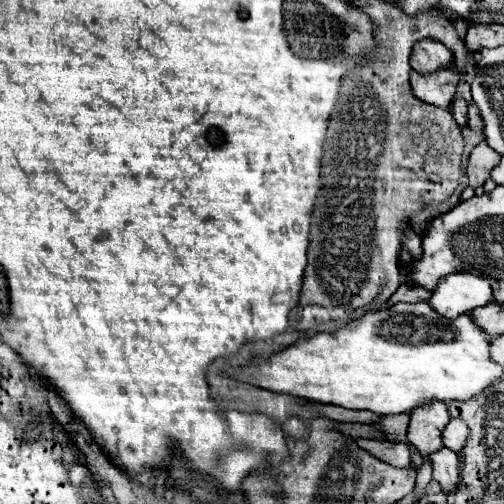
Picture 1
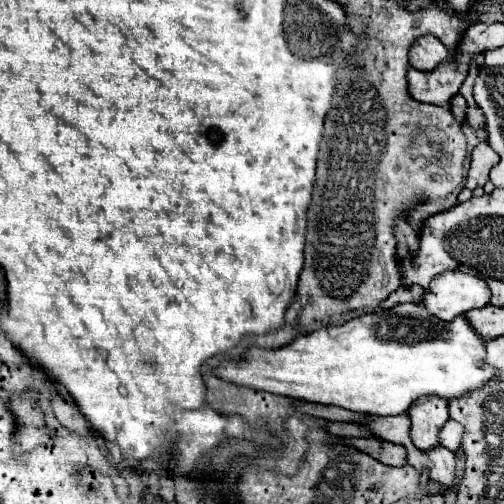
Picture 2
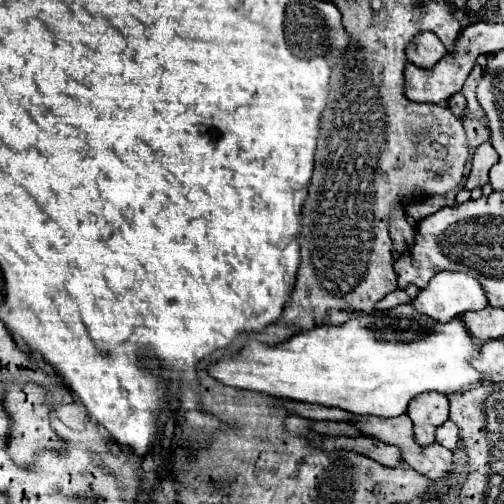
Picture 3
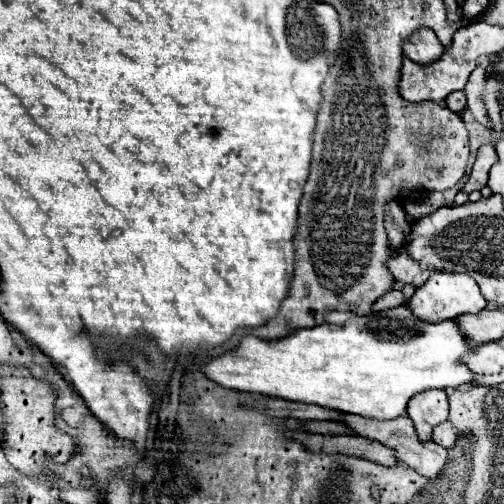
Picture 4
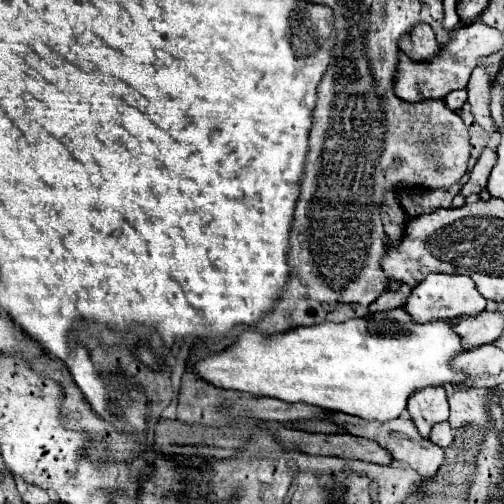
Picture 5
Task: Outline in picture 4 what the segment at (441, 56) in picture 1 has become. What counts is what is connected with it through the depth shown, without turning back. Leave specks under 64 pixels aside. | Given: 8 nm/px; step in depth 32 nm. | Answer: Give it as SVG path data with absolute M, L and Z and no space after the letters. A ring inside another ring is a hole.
M418 28L408 40L402 44L404 56L408 56L412 62L428 64L444 52L444 46L438 42L436 34L430 28Z

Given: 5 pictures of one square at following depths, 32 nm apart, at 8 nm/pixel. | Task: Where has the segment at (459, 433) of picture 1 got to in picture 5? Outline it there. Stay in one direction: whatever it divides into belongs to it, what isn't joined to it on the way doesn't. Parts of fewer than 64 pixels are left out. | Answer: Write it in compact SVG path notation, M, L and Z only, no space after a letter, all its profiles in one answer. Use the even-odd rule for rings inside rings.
M438 422L438 424L434 424L434 428L432 428L432 432L430 432L428 438L430 438L432 444L446 448L446 446L452 444L454 434L452 434L452 428L450 428L448 422Z

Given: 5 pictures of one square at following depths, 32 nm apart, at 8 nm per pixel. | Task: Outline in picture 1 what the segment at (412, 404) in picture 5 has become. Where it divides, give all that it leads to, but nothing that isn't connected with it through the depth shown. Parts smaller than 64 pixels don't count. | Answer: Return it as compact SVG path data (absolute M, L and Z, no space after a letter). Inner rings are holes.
M432 400L428 404L416 406L410 410L410 426L408 426L408 440L418 448L422 456L444 448L440 442L440 434L448 424L450 414L444 402Z

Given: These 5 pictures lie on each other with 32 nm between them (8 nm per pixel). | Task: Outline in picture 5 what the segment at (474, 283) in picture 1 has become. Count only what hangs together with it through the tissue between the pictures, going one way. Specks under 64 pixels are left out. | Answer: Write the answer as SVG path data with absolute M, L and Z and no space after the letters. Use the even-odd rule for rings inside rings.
M430 274L426 276L408 296L404 310L410 314L414 322L430 322L430 320L454 320L460 316L476 316L486 308L486 298L476 290L468 276L460 274Z

